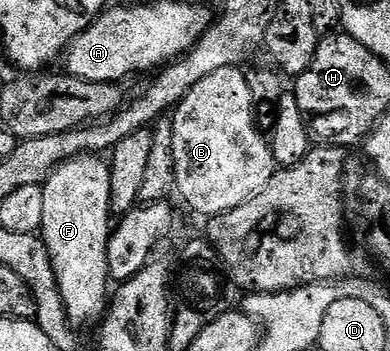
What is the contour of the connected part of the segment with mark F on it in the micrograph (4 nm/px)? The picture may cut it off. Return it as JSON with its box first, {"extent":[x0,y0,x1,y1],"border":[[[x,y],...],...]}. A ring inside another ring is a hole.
{"extent":[40,157,112,329],"border":[[[98,157],[70,159],[61,163],[41,184],[44,221],[40,238],[52,261],[66,316],[78,329],[101,324],[108,306],[106,283],[111,282],[108,245],[112,230],[110,169],[100,160]]]}

